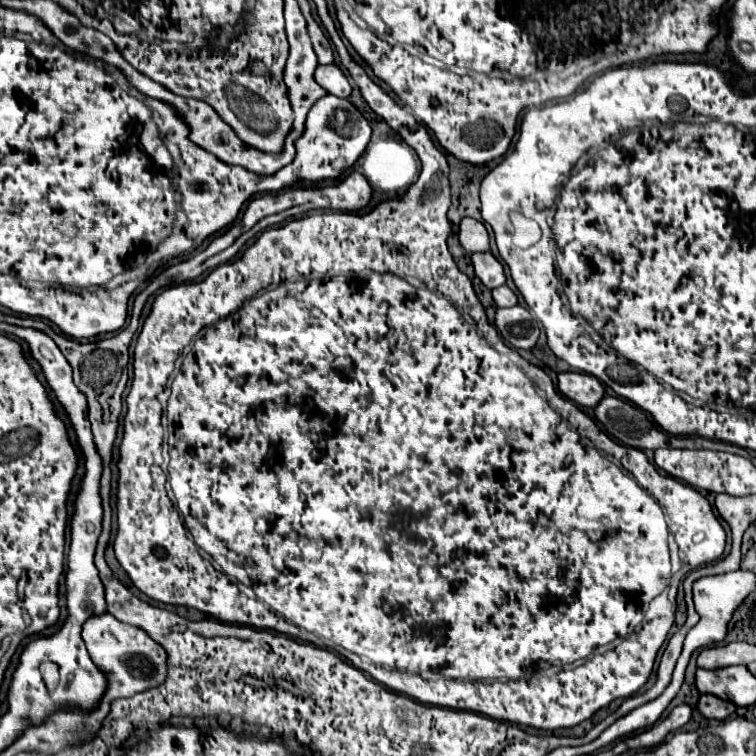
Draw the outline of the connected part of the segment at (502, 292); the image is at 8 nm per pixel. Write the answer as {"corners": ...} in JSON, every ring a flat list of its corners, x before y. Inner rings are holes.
{"corners":[[499,286,499,288,491,290,491,292,493,292,493,300,495,300,495,304,499,308,503,308,503,306,515,306,517,304,517,296,515,296,515,292,509,286]]}

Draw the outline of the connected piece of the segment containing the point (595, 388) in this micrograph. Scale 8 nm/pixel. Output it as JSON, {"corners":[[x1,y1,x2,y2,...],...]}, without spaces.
{"corners":[[561,372,559,392,579,406,595,408,597,402,605,396,605,386,595,376,585,372]]}

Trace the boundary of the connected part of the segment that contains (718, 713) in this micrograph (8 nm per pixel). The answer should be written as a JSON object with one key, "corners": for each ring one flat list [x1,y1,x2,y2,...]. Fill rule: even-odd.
{"corners":[[701,694,699,704,697,704,697,710,699,710,705,718,725,720,725,718,729,718,729,716,735,712,735,704,723,700,723,698,711,696,711,694]]}

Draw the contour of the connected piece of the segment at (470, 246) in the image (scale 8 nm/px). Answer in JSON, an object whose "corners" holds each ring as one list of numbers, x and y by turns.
{"corners":[[463,218,459,224,459,242,461,246,469,252,487,252,489,250,489,234,485,230,485,226,475,220,475,218]]}

